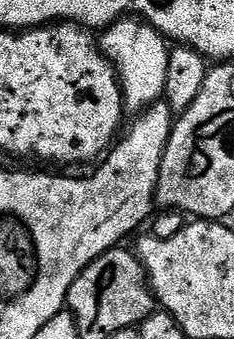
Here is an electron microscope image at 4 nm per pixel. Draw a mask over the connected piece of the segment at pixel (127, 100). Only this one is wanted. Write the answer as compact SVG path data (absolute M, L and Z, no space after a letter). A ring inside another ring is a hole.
M126 16L100 31L99 45L117 72L122 101L128 113L144 113L164 97L171 49L164 34L144 19Z

